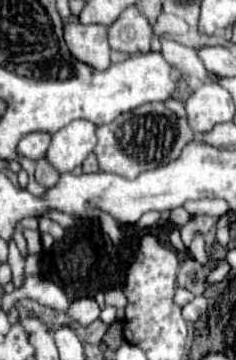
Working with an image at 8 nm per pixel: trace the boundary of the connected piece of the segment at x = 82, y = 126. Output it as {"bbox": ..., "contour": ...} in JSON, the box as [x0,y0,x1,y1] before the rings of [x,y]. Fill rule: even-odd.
{"bbox":[46,120,96,174],"contour":[[[74,120],[68,126],[52,134],[46,160],[54,166],[58,174],[72,172],[82,166],[86,156],[96,144],[96,126],[88,120]]]}

